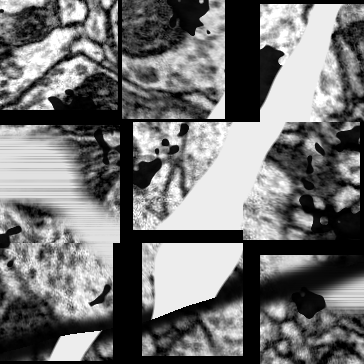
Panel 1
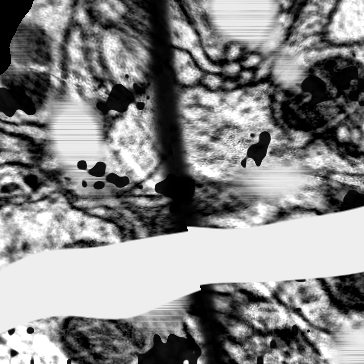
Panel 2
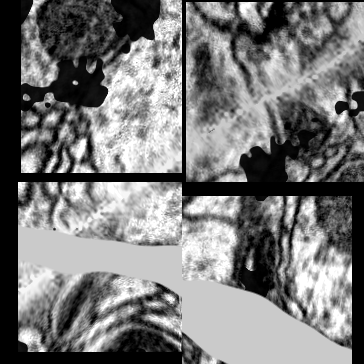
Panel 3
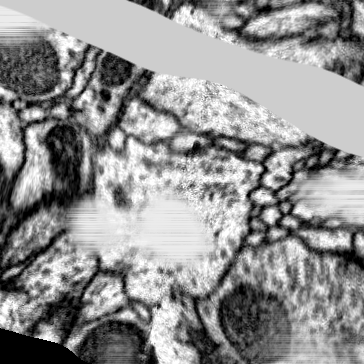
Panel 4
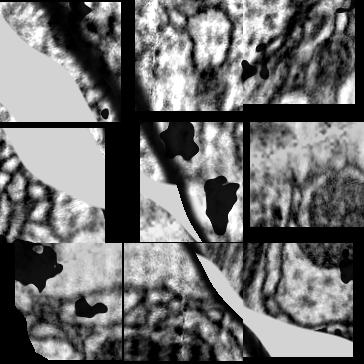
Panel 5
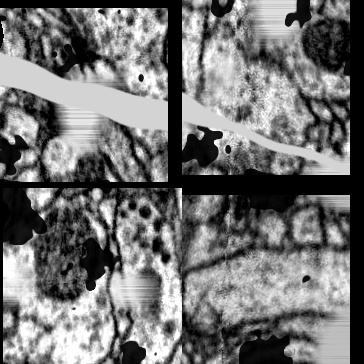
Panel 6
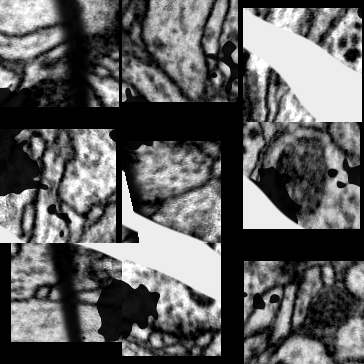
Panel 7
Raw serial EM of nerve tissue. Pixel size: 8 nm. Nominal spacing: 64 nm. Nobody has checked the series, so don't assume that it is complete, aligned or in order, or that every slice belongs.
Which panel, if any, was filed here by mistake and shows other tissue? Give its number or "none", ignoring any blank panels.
none

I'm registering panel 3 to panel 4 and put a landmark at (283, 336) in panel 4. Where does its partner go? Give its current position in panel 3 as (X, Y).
(45, 27)

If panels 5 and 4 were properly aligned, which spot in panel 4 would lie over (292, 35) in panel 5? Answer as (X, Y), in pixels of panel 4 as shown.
(14, 262)

